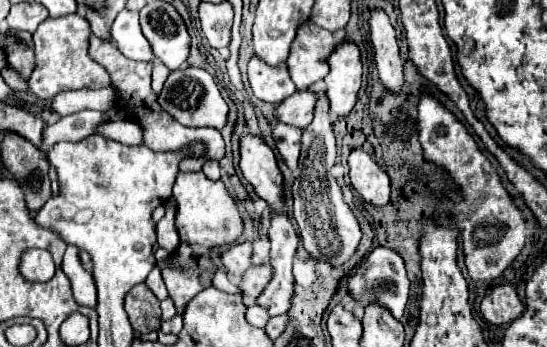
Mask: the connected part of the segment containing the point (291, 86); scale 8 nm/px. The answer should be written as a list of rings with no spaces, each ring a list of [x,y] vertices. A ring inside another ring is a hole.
[[[253,57],[249,61],[249,83],[257,99],[279,105],[283,99],[295,93],[295,83],[289,79],[287,65],[281,63],[277,67],[269,67],[261,59]]]

